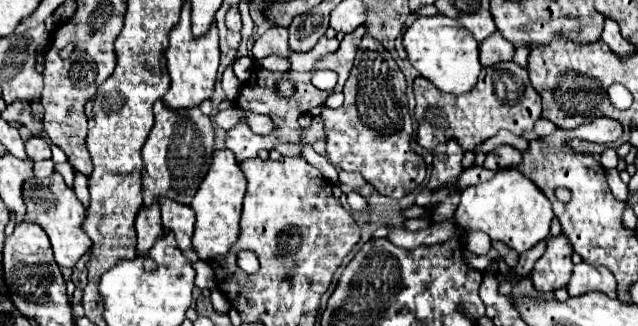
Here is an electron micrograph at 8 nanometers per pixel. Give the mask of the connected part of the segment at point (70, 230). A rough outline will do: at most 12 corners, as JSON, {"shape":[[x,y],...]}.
{"shape":[[61,175],[25,181],[25,219],[51,239],[59,267],[91,247],[85,207]]}

